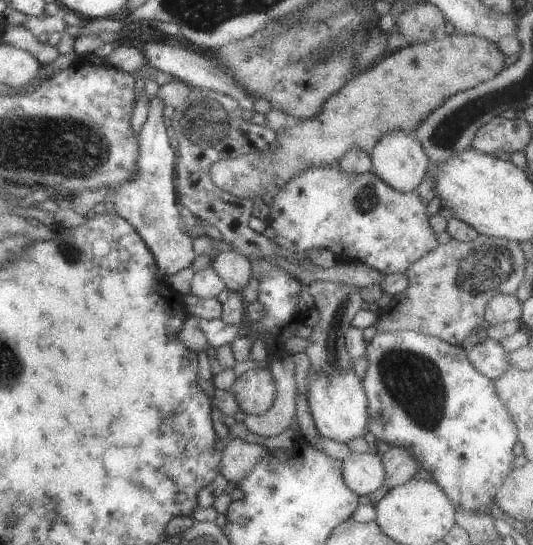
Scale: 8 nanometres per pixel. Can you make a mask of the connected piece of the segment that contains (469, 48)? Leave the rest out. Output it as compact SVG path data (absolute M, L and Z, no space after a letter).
M456 32L444 38L408 44L391 53L350 78L336 94L324 100L324 104L312 118L300 120L296 124L290 122L284 130L275 132L276 150L268 150L265 155L246 153L212 162L206 170L209 181L227 195L237 198L261 198L267 203L278 192L278 188L286 184L286 180L290 180L308 166L330 166L337 163L340 156L354 146L369 154L376 140L382 136L382 132L389 129L410 133L430 112L438 110L438 107L454 94L500 74L505 60L504 54L498 50L497 44L493 41Z

